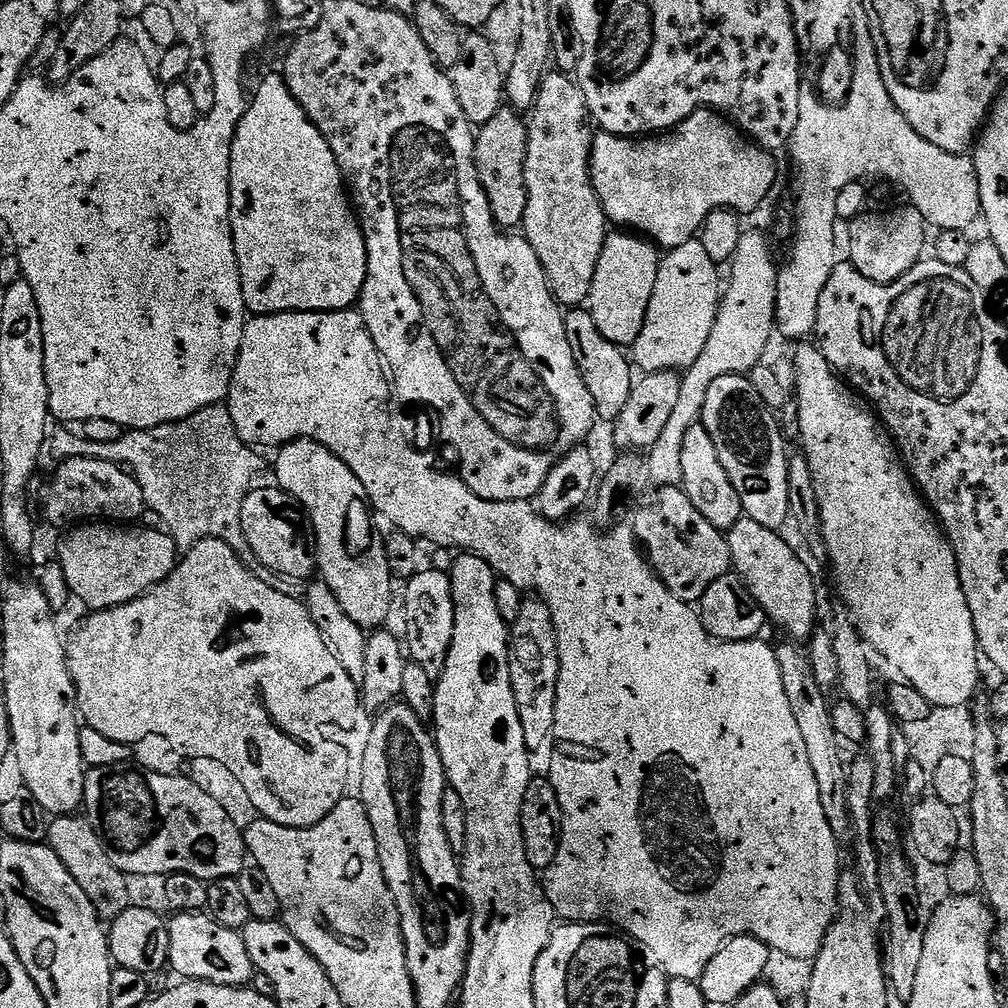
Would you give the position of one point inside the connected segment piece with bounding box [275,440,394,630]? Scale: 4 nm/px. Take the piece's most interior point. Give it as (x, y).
(355, 565)

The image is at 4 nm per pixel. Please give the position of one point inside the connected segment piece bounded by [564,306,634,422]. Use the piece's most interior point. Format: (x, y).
(604, 368)

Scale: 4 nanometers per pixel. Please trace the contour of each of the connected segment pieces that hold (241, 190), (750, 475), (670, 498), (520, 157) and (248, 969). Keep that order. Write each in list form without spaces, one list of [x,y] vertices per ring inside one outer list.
[[[283,75],[268,76],[251,93],[247,101],[244,117],[238,122],[236,133],[232,139],[230,150],[230,222],[232,223],[232,241],[240,267],[242,278],[242,294],[244,295],[245,309],[252,316],[269,316],[279,312],[333,312],[339,314],[351,309],[357,303],[364,289],[366,274],[368,273],[368,251],[366,250],[366,238],[364,229],[360,227],[360,218],[350,199],[349,189],[338,162],[334,158],[334,150],[326,142],[326,138],[314,126],[314,122],[302,110],[300,103],[290,94],[288,83],[284,81]]]
[[[747,375],[723,376],[713,382],[706,393],[706,406],[702,423],[712,438],[714,446],[718,446],[720,461],[724,464],[730,482],[736,487],[736,493],[744,507],[744,516],[767,528],[783,529],[788,523],[790,506],[790,482],[788,481],[789,445],[783,438],[783,430],[779,419],[772,420],[773,413],[763,401],[762,394],[755,389]]]
[[[664,486],[659,491],[653,504],[646,505],[644,509],[641,507],[635,513],[634,531],[664,584],[678,598],[692,606],[704,597],[714,582],[718,582],[718,578],[732,568],[728,537],[721,529],[706,522],[706,518],[702,518],[683,487]]]
[[[505,106],[490,118],[490,122],[479,125],[476,132],[476,169],[480,174],[480,184],[488,195],[492,206],[492,216],[495,217],[497,225],[504,230],[512,230],[515,226],[523,225],[526,214],[526,202],[528,191],[526,190],[526,150],[528,149],[528,125],[525,117],[517,109]]]
[[[182,912],[171,917],[168,925],[170,950],[168,964],[181,972],[185,981],[205,980],[208,985],[221,984],[231,988],[247,985],[254,973],[254,965],[246,950],[243,935],[234,929],[227,929],[208,914]]]

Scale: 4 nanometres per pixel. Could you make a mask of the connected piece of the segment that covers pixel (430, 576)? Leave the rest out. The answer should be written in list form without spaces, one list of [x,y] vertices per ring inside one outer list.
[[[420,570],[407,581],[408,586],[408,638],[406,648],[415,663],[433,674],[443,668],[450,642],[454,638],[454,593],[452,577],[448,572]]]

